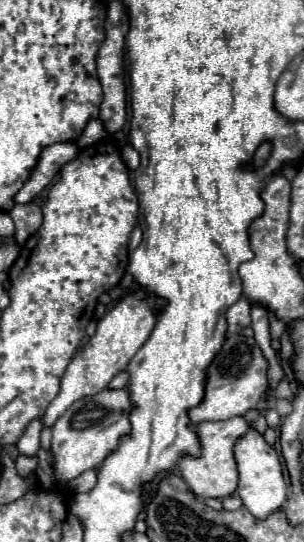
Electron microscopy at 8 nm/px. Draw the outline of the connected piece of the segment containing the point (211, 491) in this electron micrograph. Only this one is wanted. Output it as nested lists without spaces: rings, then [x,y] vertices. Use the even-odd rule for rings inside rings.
[[[233,417],[227,421],[217,421],[217,423],[201,423],[195,427],[195,433],[201,441],[201,455],[193,457],[193,455],[181,455],[177,469],[181,473],[181,477],[185,479],[185,483],[189,485],[189,489],[203,499],[209,497],[229,497],[235,493],[237,489],[237,465],[235,465],[235,457],[233,457],[233,443],[247,431],[247,421],[243,417]]]

